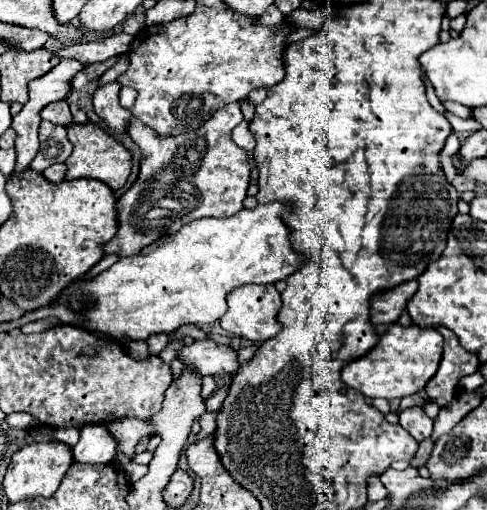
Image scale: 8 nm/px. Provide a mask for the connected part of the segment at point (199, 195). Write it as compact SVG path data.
M229 103L213 113L213 117L199 129L181 133L177 137L173 135L159 135L153 129L145 127L139 119L129 119L129 137L141 147L141 169L137 181L123 193L123 197L117 201L117 219L119 219L119 231L117 235L105 245L105 255L117 253L121 257L137 255L143 247L151 245L155 239L167 237L171 233L177 233L183 225L201 219L201 217L231 217L239 209L243 209L243 199L247 195L249 177L251 177L251 165L247 159L247 151L233 143L231 131L235 125L244 120L239 103Z

